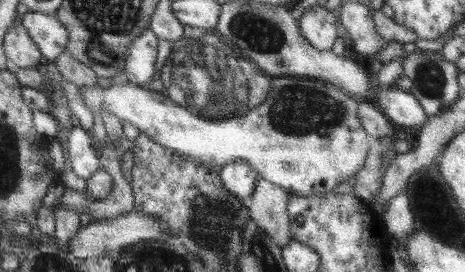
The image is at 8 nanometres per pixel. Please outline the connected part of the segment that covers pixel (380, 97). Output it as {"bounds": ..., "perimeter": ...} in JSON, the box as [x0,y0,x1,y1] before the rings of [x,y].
{"bounds":[373,87,426,127],"perimeter":[[[373,87],[373,102],[396,125],[422,127],[426,119],[425,109],[414,93],[402,89],[377,89]]]}

